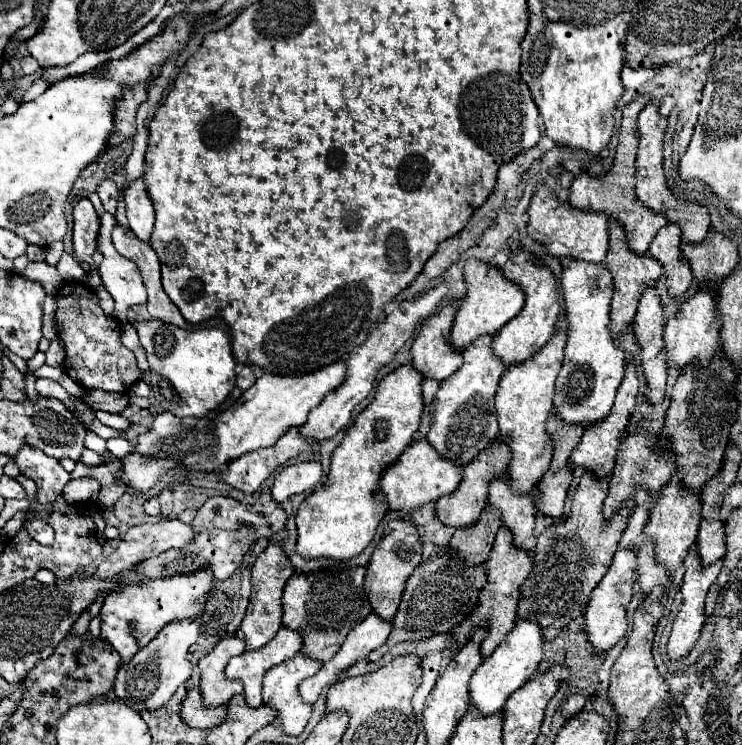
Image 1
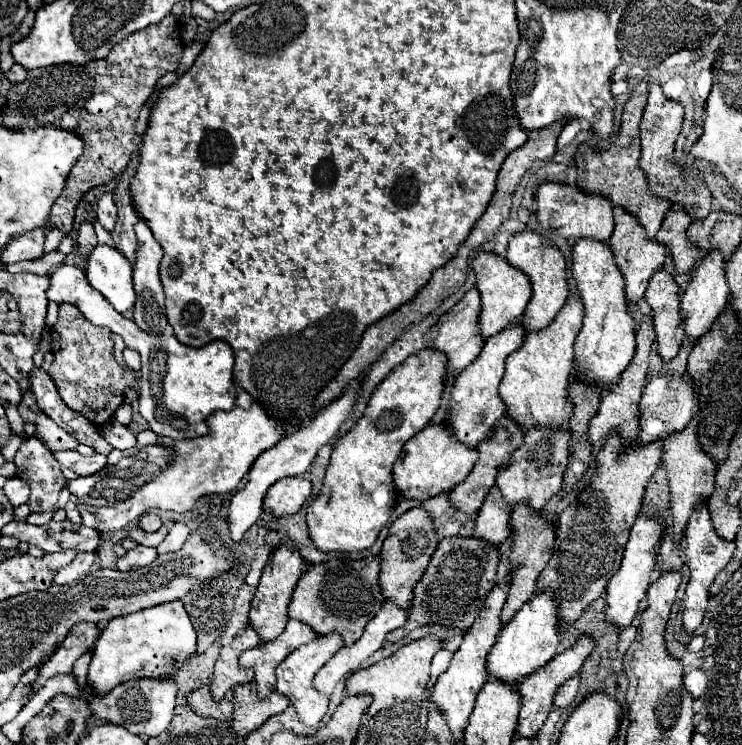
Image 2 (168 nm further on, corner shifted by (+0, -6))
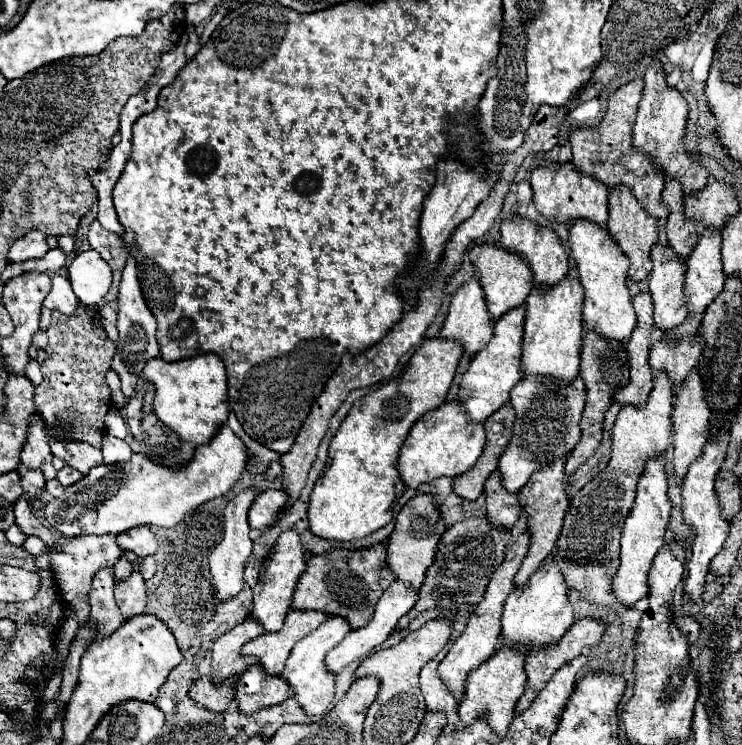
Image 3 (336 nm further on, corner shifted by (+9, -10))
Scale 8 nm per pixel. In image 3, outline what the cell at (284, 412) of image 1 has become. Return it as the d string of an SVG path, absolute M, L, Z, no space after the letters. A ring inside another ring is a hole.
M221 424L215 432L215 436L209 440L209 444L203 444L195 448L193 458L183 464L183 468L167 468L149 456L143 456L141 452L133 452L131 460L125 464L99 464L91 468L87 476L83 476L77 484L71 484L65 488L61 498L55 498L47 502L45 506L45 518L51 526L61 530L65 536L85 536L85 534L119 534L133 526L161 526L171 528L183 520L183 516L197 506L205 504L207 500L213 500L217 496L225 496L235 482L241 478L247 466L247 446L241 440L235 440L235 432Z

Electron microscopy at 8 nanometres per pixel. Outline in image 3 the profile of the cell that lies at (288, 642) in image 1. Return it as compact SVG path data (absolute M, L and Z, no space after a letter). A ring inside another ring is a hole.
M289 610L283 628L273 634L261 634L259 638L247 642L243 646L243 656L257 656L267 676L279 676L293 646L303 636L317 630L325 620L327 616L323 612Z

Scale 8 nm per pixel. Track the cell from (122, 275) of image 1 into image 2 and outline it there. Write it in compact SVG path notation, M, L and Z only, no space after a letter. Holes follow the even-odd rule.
M98 244L88 256L86 280L98 290L120 314L126 314L136 302L132 288L132 266L124 256L110 246Z

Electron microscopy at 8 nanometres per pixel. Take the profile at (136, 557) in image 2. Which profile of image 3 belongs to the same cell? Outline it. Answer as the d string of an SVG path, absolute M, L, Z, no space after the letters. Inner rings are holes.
M131 570L129 578L119 580L114 587L114 597L125 620L135 614L143 614L147 604L147 594L145 594L145 580L141 572Z

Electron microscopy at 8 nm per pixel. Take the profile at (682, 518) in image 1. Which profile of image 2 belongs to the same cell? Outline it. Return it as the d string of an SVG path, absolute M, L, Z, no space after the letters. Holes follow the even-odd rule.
M694 416L694 420L690 420L690 424L682 432L676 432L674 436L664 438L664 460L662 460L662 464L668 468L668 478L670 478L670 512L674 516L676 542L682 538L686 522L688 522L690 514L694 512L694 506L712 494L714 474L718 468L716 462L702 450L700 442L698 442L696 424L698 424L698 418Z

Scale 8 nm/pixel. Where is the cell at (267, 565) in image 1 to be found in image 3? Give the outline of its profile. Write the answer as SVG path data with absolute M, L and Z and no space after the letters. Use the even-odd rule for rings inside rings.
M285 530L273 548L273 554L267 558L265 566L261 568L259 582L253 588L253 608L251 616L265 628L265 632L277 632L283 628L283 620L291 606L291 596L295 590L295 584L299 576L305 570L305 548L299 540L299 534L295 530Z

